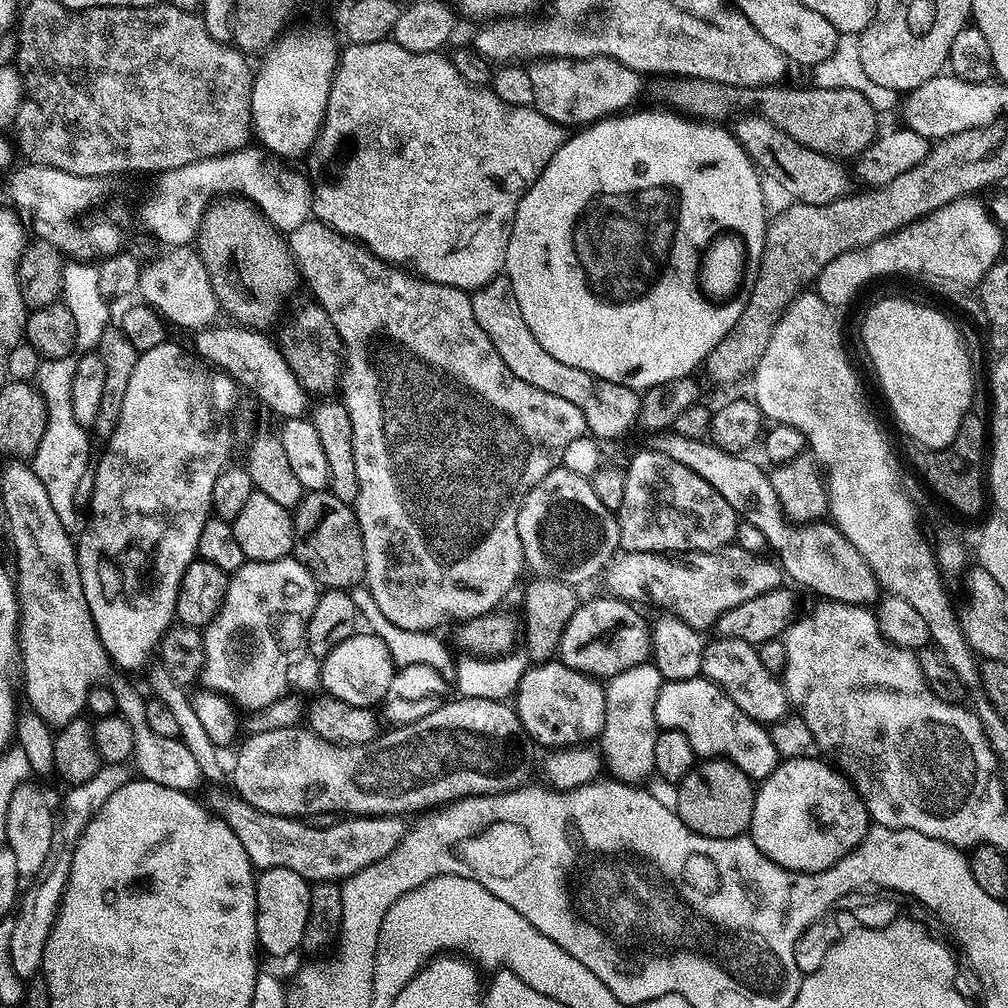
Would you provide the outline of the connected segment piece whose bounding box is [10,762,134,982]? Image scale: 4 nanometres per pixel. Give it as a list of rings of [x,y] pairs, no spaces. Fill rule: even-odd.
[[[101,763],[98,774],[94,778],[86,778],[86,782],[73,784],[67,789],[60,808],[55,813],[54,836],[50,838],[50,850],[46,854],[46,862],[42,862],[42,870],[38,870],[38,878],[23,893],[22,903],[15,909],[13,929],[10,939],[10,966],[14,974],[23,982],[41,975],[46,954],[46,938],[50,938],[50,930],[54,930],[56,915],[64,897],[64,891],[70,878],[70,866],[74,866],[74,850],[80,840],[80,835],[86,826],[106,806],[106,798],[114,794],[122,786],[126,786],[134,778],[134,768],[131,763],[105,764]]]

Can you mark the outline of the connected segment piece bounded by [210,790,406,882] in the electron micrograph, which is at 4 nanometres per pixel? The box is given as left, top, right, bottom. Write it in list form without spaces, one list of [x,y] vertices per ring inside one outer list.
[[[216,790],[212,796],[210,808],[220,819],[225,820],[234,830],[242,850],[250,858],[253,869],[263,870],[270,867],[286,867],[300,874],[309,882],[343,882],[349,876],[366,870],[378,858],[386,858],[402,842],[406,822],[404,816],[358,816],[340,818],[337,824],[328,824],[319,828],[319,823],[305,822],[290,816],[275,816],[269,812],[260,812],[251,808],[245,800],[231,791]]]

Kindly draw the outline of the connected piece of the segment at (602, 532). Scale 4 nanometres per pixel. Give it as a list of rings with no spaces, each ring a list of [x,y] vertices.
[[[557,466],[554,470],[550,470],[550,474],[546,474],[546,478],[542,478],[542,482],[538,482],[538,486],[534,486],[526,494],[526,498],[518,510],[518,538],[522,542],[522,554],[524,555],[525,565],[529,569],[532,567],[536,576],[549,576],[573,586],[581,586],[580,584],[586,583],[587,580],[594,579],[603,568],[605,571],[611,565],[613,556],[621,551],[619,519],[610,510],[606,510],[606,506],[602,506],[602,502],[598,502],[598,497],[594,494],[594,486],[589,477],[574,474],[574,470],[563,466]]]

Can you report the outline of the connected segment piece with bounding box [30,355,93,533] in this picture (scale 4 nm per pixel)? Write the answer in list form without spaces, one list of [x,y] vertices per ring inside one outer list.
[[[75,355],[39,361],[34,383],[47,404],[46,430],[42,433],[42,442],[38,442],[38,450],[30,457],[30,466],[34,474],[38,474],[38,482],[42,482],[47,496],[50,497],[50,503],[54,505],[54,511],[58,518],[62,518],[62,526],[71,533],[77,531],[82,520],[82,516],[76,513],[76,491],[79,490],[84,475],[85,480],[89,475],[90,461],[93,459],[92,444],[88,441],[89,429],[78,426],[74,418],[74,406],[70,402],[70,386],[74,386],[76,362]]]

